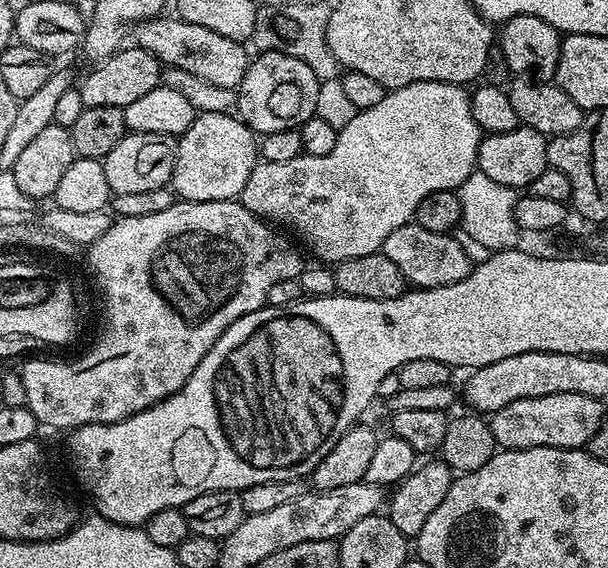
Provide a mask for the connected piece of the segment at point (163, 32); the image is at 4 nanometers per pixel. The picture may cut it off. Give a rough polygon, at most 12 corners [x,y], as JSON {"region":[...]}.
{"region":[[174,16],[137,23],[165,67],[237,89],[247,47]]}

